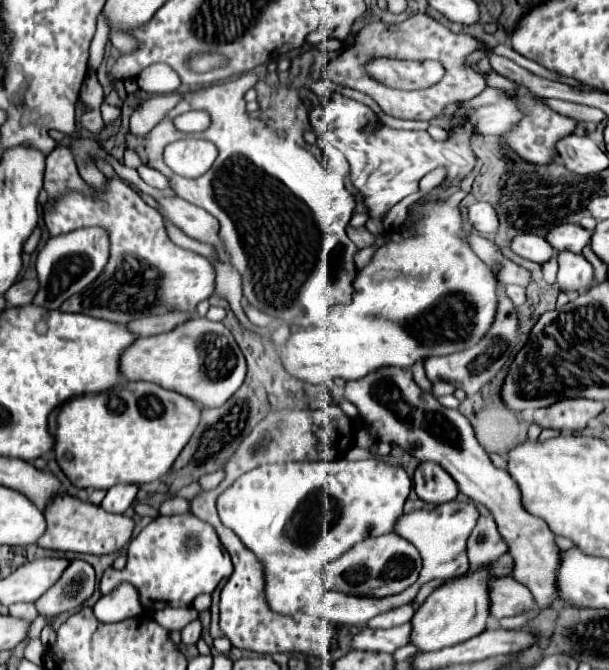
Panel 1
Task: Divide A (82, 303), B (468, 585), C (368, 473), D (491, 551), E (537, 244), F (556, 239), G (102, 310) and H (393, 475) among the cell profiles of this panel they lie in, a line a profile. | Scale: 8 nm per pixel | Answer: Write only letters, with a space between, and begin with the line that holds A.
A G
B
C H
D
E
F

